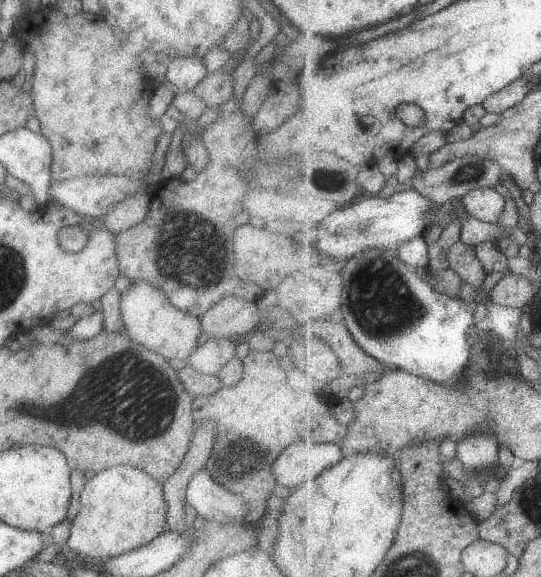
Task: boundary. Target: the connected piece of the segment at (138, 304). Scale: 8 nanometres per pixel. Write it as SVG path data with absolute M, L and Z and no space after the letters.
M133 283L125 293L119 294L119 309L124 324L124 334L135 343L153 351L166 360L185 361L197 347L197 338L201 334L200 319L186 310L179 309L167 301L161 289L149 283Z

